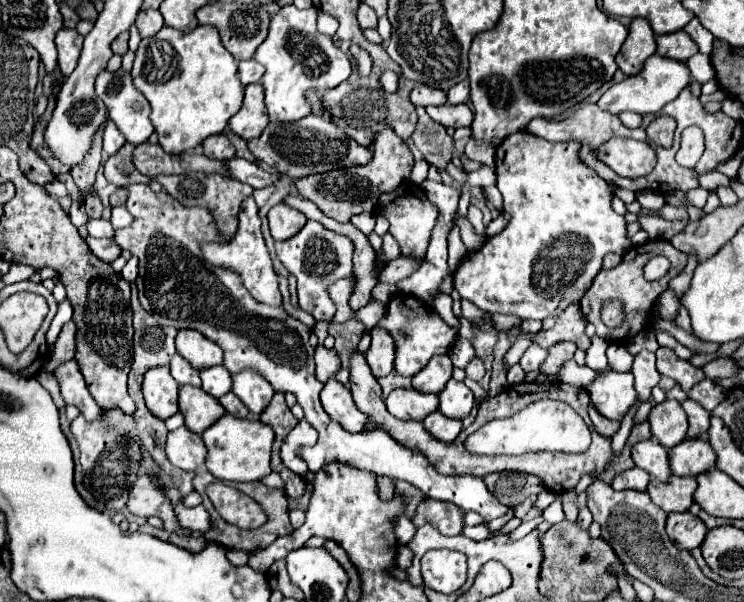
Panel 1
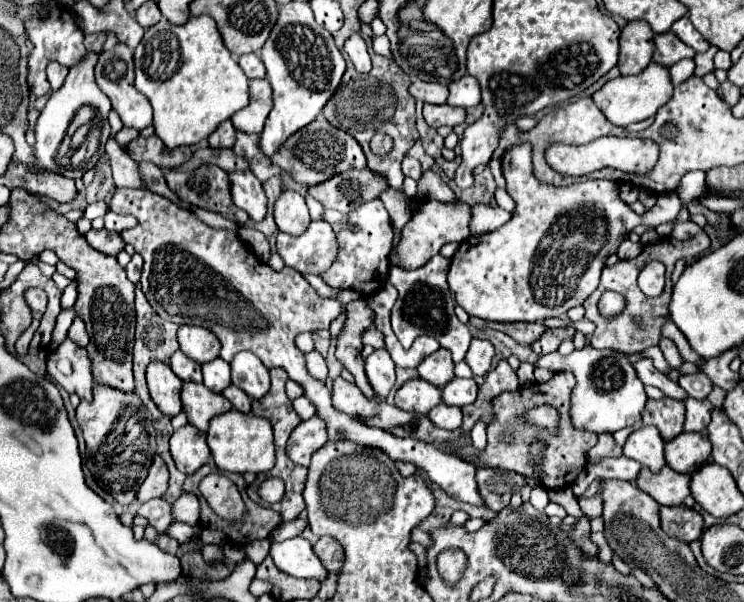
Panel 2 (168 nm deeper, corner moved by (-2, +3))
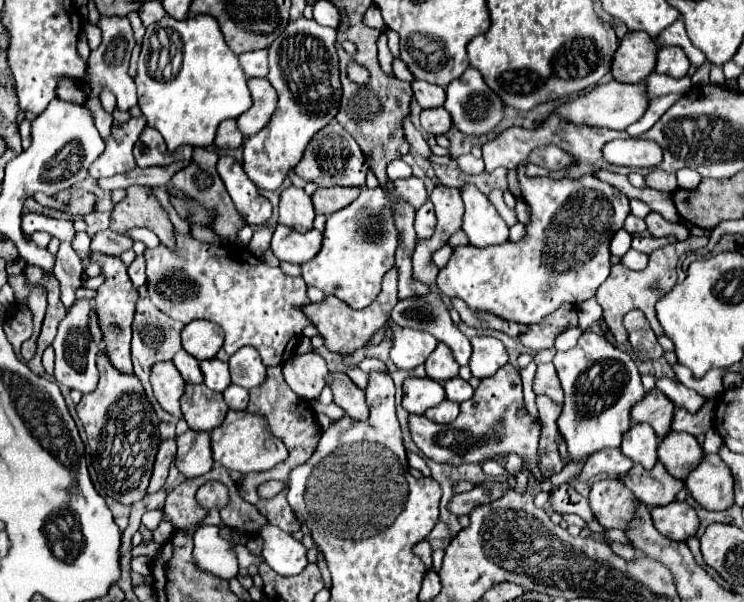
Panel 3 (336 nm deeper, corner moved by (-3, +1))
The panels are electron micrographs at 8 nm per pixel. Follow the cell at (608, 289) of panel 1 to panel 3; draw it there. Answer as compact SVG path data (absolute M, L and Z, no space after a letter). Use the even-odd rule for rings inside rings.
M689 237L685 241L677 241L677 243L671 243L671 245L665 245L657 251L653 251L649 255L649 263L643 271L631 271L627 269L625 265L617 263L611 267L611 275L607 277L607 281L599 287L597 291L597 303L603 307L603 319L609 327L609 333L613 335L613 339L621 345L627 341L627 331L625 331L625 325L623 325L623 317L633 311L633 309L641 309L651 325L651 329L655 331L655 335L663 335L663 329L655 317L655 303L661 295L665 295L675 283L677 283L677 261L683 253L687 251L697 251L701 247L707 245L707 237Z

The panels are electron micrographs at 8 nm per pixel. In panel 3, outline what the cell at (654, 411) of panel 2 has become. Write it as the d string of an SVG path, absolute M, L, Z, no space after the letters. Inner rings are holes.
M655 387L645 393L641 401L633 405L631 421L633 423L649 423L659 439L663 439L671 431L675 405Z

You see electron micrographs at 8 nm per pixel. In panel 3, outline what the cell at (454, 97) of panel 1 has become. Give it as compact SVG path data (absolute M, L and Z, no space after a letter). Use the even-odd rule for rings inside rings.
M469 67L459 79L451 81L445 91L447 91L447 101L443 107L449 111L453 125L467 137L483 137L493 133L495 127L505 117L505 105L497 95L493 95L493 91L485 85L483 75L473 67Z

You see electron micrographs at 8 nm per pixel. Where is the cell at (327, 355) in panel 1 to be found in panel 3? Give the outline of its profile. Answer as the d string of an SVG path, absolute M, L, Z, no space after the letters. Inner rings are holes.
M303 353L293 355L289 363L283 365L283 375L287 385L293 393L297 393L301 399L311 401L319 397L321 389L325 387L325 375L327 375L327 363L319 353Z

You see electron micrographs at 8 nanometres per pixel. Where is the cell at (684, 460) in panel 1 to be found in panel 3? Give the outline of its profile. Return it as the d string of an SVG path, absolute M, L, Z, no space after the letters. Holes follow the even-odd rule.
M671 431L657 447L657 457L665 465L667 473L685 481L687 475L701 463L703 449L693 435Z

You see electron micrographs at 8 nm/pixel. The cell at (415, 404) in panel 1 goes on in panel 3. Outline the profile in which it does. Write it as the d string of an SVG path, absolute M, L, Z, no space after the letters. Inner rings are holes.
M409 377L403 381L403 409L407 413L423 415L429 407L439 405L445 399L445 389L439 381L429 377Z

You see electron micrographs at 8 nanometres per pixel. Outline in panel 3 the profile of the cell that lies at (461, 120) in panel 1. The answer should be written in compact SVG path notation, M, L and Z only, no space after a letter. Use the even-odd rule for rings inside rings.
M443 107L421 111L421 125L433 135L443 135L451 129L451 117Z

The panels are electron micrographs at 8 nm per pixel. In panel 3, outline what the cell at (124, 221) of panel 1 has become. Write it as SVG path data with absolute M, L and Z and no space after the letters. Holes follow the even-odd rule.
M131 229L131 231L129 231L129 237L131 237L133 241L143 241L149 249L153 249L153 247L159 245L159 239L157 239L149 229Z

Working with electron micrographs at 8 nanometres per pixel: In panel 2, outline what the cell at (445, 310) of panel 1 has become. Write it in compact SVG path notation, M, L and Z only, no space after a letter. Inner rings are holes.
M472 339L464 361L470 365L474 375L482 377L482 375L488 373L492 357L494 357L494 347L488 339Z

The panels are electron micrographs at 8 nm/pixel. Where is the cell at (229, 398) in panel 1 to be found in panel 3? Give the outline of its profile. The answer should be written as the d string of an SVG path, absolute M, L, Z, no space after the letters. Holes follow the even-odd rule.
M229 385L229 389L223 391L223 399L231 409L247 409L247 389L241 389L239 385Z

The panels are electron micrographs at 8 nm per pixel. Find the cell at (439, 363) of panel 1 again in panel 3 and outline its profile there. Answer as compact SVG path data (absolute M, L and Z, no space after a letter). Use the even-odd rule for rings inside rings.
M439 343L439 347L429 355L429 359L425 361L425 369L427 375L439 383L457 377L459 365L453 359L453 353L449 351L449 347L445 347L443 343Z

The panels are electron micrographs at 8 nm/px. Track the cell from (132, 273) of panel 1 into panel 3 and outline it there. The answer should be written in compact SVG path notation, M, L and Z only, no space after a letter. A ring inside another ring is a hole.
M137 257L131 265L129 265L129 277L133 281L133 285L139 289L141 285L147 283L147 275L145 275L145 257Z

